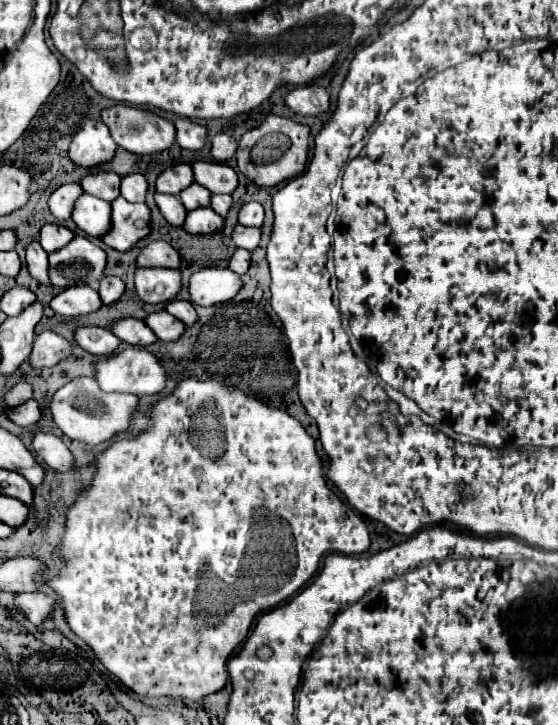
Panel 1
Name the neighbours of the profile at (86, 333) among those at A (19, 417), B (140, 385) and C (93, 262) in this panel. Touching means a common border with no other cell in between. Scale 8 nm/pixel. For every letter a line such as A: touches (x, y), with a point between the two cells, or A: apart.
A: apart
B: touches (109, 355)
C: apart

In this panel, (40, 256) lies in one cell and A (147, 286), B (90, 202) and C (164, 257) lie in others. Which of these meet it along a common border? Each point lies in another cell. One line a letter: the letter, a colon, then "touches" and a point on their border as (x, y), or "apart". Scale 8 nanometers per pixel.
A: apart
B: apart
C: apart

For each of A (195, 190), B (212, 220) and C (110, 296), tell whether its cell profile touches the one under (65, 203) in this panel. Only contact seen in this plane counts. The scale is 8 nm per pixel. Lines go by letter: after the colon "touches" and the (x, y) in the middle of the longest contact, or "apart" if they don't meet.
A: apart
B: apart
C: apart

